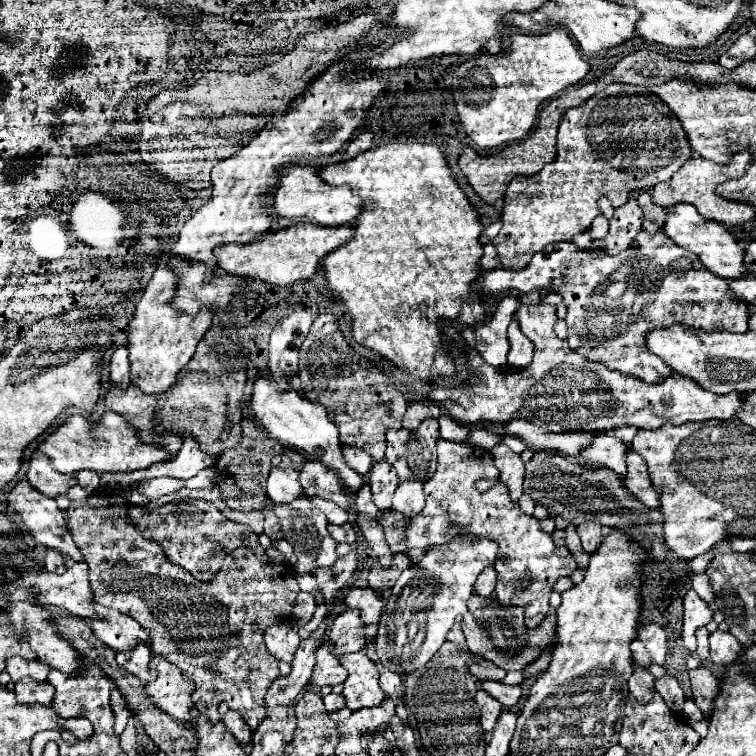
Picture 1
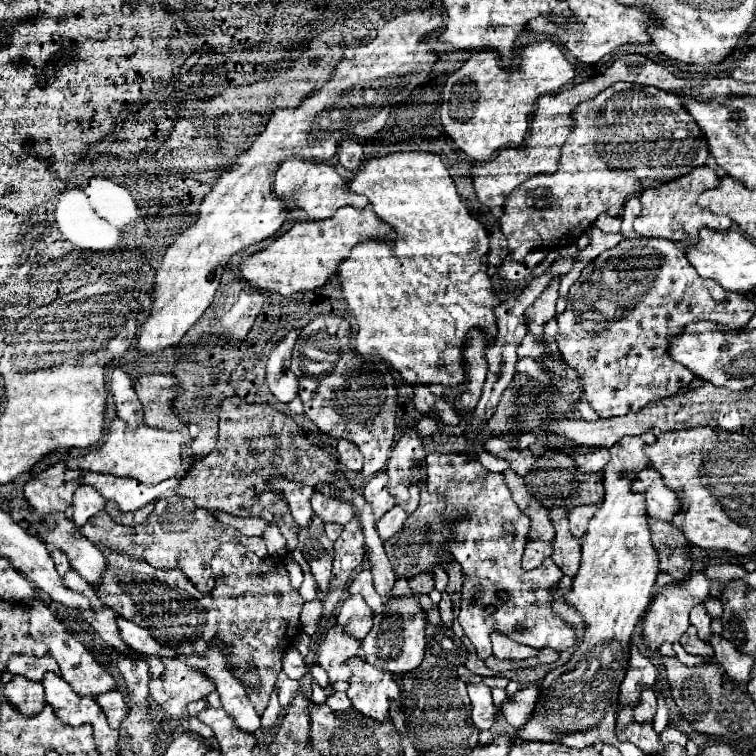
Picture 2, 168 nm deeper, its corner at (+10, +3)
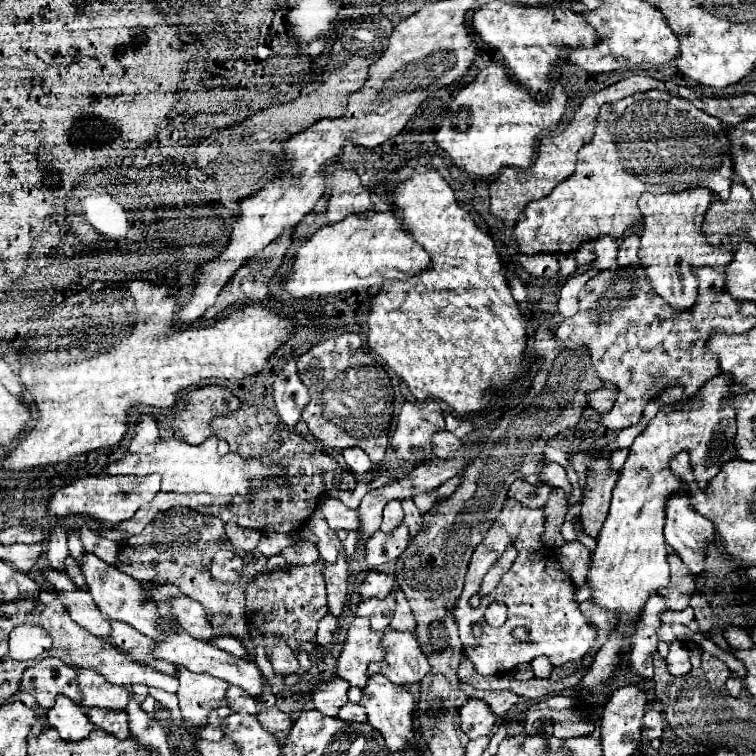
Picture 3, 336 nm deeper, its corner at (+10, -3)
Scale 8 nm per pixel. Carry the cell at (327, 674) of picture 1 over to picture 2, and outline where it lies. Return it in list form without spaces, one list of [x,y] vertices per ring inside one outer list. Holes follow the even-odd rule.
[[[332,627],[318,649],[318,663],[326,669],[330,681],[348,681],[350,669],[346,661],[360,655],[360,641],[346,635],[342,627]]]

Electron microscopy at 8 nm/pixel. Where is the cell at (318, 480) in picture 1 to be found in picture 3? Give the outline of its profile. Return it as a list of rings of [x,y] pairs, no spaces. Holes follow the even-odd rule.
[[[394,587],[394,589],[392,589],[392,595],[394,595],[394,599],[396,599],[396,609],[394,609],[394,617],[392,617],[390,627],[392,627],[392,629],[406,629],[406,631],[412,631],[412,633],[414,633],[416,621],[414,621],[414,617],[412,617],[410,607],[408,607],[406,595],[402,593],[400,587]]]

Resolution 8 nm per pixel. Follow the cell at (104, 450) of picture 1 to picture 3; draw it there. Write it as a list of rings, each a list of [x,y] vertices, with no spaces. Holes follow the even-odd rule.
[[[208,437],[200,445],[188,445],[180,439],[160,439],[156,443],[156,451],[152,455],[138,455],[138,453],[124,453],[122,459],[112,461],[104,467],[106,473],[118,475],[150,475],[158,473],[162,477],[162,491],[174,493],[210,493],[210,495],[242,495],[252,497],[252,491],[262,487],[268,477],[286,475],[280,465],[264,467],[260,461],[244,461],[238,453],[228,453],[220,457],[216,453],[218,439]]]

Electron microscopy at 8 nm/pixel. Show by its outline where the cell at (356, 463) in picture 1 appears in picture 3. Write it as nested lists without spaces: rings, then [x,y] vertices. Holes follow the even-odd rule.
[[[360,447],[342,449],[342,457],[348,463],[348,467],[354,471],[354,475],[366,475],[372,469],[372,463],[370,463],[368,455]]]

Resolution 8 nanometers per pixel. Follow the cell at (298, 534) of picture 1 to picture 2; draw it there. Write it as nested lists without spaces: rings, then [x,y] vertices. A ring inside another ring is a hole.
[[[314,517],[308,529],[298,533],[298,549],[304,553],[312,567],[312,575],[318,585],[330,585],[330,569],[334,561],[334,543],[326,537],[324,523]]]

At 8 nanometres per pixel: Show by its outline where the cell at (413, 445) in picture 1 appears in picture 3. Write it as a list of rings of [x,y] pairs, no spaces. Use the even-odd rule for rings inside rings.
[[[406,497],[402,501],[402,507],[404,507],[404,523],[408,525],[410,535],[416,535],[416,531],[422,527],[422,513],[414,505],[414,499],[412,497]]]

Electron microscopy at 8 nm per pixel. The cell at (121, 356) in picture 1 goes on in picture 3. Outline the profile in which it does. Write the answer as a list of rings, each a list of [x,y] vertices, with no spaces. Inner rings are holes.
[[[140,413],[138,421],[134,423],[134,437],[130,439],[129,452],[145,453],[154,451],[154,443],[158,441],[158,427],[152,415]]]

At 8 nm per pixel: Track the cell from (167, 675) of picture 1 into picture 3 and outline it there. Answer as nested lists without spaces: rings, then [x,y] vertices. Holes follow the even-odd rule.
[[[178,667],[178,681],[180,711],[190,727],[204,727],[208,711],[226,705],[226,681],[206,673],[192,673],[186,667]]]

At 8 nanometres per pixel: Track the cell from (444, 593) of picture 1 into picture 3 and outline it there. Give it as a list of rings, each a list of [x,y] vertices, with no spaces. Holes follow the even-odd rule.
[[[386,629],[380,645],[386,655],[382,661],[370,663],[370,675],[380,673],[396,685],[412,685],[430,671],[430,663],[410,631]]]

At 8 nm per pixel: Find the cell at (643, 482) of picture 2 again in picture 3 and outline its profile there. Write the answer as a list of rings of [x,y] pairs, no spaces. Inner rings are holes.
[[[672,493],[666,499],[666,523],[664,523],[664,537],[668,545],[682,557],[684,563],[690,563],[688,569],[694,575],[702,573],[702,555],[704,543],[714,541],[714,533],[710,527],[710,520],[698,515],[686,495]]]

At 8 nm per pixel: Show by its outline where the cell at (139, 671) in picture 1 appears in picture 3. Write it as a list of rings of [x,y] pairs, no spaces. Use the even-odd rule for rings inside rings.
[[[130,695],[130,703],[126,707],[126,713],[128,713],[128,727],[130,727],[132,741],[146,747],[150,753],[154,753],[154,749],[156,749],[156,753],[166,751],[168,739],[166,739],[162,725],[158,723],[158,719],[150,717],[140,707],[140,701],[136,699],[136,695]]]

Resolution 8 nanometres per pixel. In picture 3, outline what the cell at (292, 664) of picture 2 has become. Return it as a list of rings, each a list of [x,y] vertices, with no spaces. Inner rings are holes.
[[[330,677],[330,679],[320,679],[316,683],[312,683],[312,703],[314,709],[318,709],[320,713],[328,715],[328,717],[336,717],[338,709],[348,701],[346,699],[346,691],[348,691],[348,683],[340,677]]]

